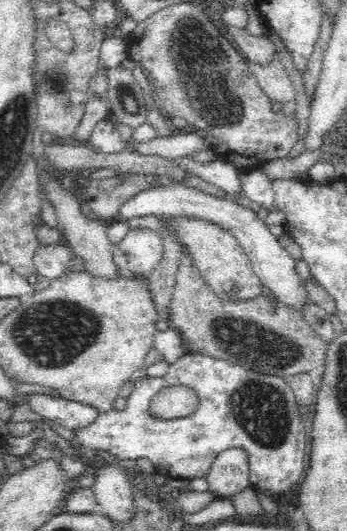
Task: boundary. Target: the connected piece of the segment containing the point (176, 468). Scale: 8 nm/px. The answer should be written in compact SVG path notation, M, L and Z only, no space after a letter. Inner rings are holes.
M184 354L176 363L169 365L163 377L139 379L128 397L124 410L112 409L99 413L98 417L86 427L74 430L75 441L88 449L108 451L118 459L148 459L154 464L156 474L167 478L205 477L218 453L239 447L248 454L249 487L263 489L271 495L284 493L294 483L300 481L306 465L306 427L298 410L292 388L284 377L266 373L256 373L230 362L206 354ZM168 386L188 386L198 396L198 407L192 415L178 419L156 419L150 415L150 402L161 389Z

